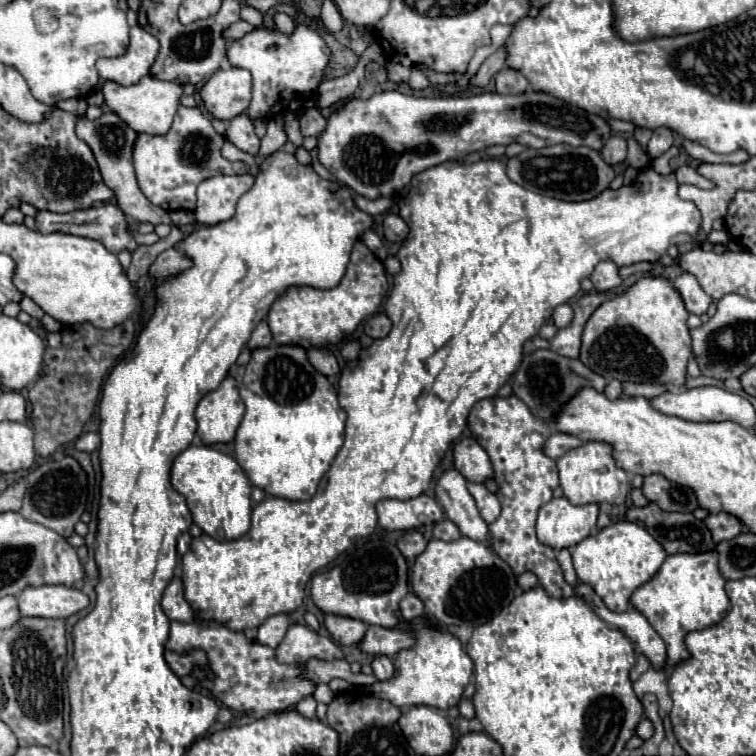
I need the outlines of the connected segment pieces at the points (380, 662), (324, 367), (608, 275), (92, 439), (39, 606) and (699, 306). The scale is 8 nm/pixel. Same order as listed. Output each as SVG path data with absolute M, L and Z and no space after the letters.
M385 655L375 657L373 663L371 663L371 667L373 667L373 675L377 677L377 681L387 681L387 679L391 679L393 673L395 673L393 661L391 661L389 657L385 657Z
M311 349L311 351L307 353L307 357L309 357L311 365L313 365L319 373L323 373L323 375L327 375L327 377L339 375L339 363L337 363L335 355L333 355L329 349Z
M601 261L595 271L589 277L593 281L593 287L601 293L611 291L615 287L621 285L621 277L619 277L619 267L613 261Z
M83 433L77 441L75 441L75 449L77 451L95 451L99 447L99 435L97 433Z
M41 585L27 587L17 595L19 613L23 617L51 617L65 619L83 611L89 605L89 597L77 587L65 585Z
M681 273L675 281L673 281L675 289L681 293L683 301L685 301L685 307L689 313L695 313L695 315L703 315L709 307L709 303L713 301L699 285L697 277L691 275L691 273Z

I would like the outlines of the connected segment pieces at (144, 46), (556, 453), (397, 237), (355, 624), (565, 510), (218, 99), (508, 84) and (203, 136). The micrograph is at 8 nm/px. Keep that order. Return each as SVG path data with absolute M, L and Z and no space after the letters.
M139 25L131 27L129 35L131 39L123 55L101 57L95 63L101 79L115 81L119 85L133 85L141 77L149 75L149 69L159 53L159 41Z
M555 433L547 439L547 445L545 445L545 453L551 457L551 459L557 459L561 457L563 453L567 453L569 449L575 449L583 445L583 441L579 441L577 437L573 435L565 435L565 433Z
M385 213L385 217L383 217L383 233L385 233L385 237L389 241L403 241L407 237L407 233L409 233L409 227L399 215Z
M325 615L323 625L329 631L329 635L341 645L357 645L367 629L363 621L351 617L337 617L337 615Z
M565 497L551 499L539 509L537 539L553 549L573 547L591 535L597 523L597 515L599 507L595 503L577 507Z
M237 67L217 69L199 93L207 113L217 119L229 121L249 107L251 73Z
M505 67L505 69L501 69L501 71L497 73L497 77L495 77L495 85L497 85L497 91L503 93L503 95L525 93L527 87L529 87L527 79L525 79L519 71L509 69L509 67Z
M179 105L173 125L165 135L147 135L141 133L133 147L133 165L137 173L139 187L143 195L167 209L187 209L195 207L195 189L197 185L213 175L241 175L247 173L247 165L243 161L227 161L221 155L221 147L225 137L219 135L211 121L197 107Z

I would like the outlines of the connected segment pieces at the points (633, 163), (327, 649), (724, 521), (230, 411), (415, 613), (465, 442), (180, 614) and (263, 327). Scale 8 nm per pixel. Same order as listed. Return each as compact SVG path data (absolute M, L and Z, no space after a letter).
M630 138L627 141L628 153L623 163L623 167L635 167L635 169L641 169L641 167L647 167L649 159L645 157L645 151L641 149L641 146L634 138Z
M291 625L283 637L283 641L275 649L277 661L299 665L311 657L319 659L343 659L343 653L333 645L329 637L317 635L305 625Z
M729 513L709 515L705 519L705 525L711 529L711 535L713 535L715 543L737 537L741 531L745 531L745 525L735 515L729 515Z
M227 375L223 383L207 393L195 409L199 439L207 445L233 441L243 413L245 405L239 397L237 379Z
M409 593L401 601L401 611L403 611L405 619L415 619L423 613L423 601L419 601L419 597L415 597L415 593Z
M465 437L453 447L453 463L467 481L483 483L487 477L493 477L493 467L485 449L473 439Z
M173 579L163 595L163 611L171 621L195 621L195 609L183 599L183 585Z
M261 321L261 323L255 327L255 331L253 331L251 339L249 339L249 347L251 347L251 349L257 349L257 347L269 347L271 343L273 343L273 339L271 339L269 325L267 325L267 321Z

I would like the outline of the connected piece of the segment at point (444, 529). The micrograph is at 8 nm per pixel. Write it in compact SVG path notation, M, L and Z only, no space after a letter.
M443 519L439 523L435 523L433 527L433 537L441 539L441 541L455 541L461 537L461 531L457 529L457 525L449 519Z

